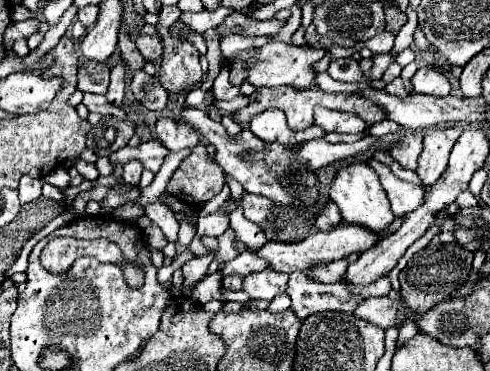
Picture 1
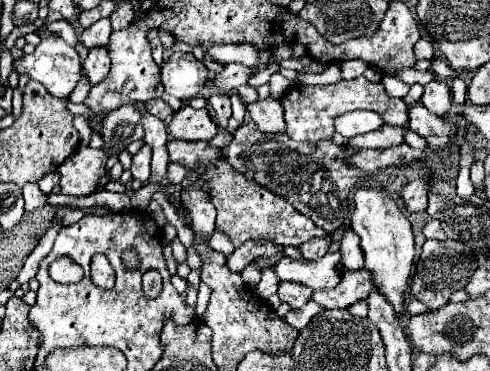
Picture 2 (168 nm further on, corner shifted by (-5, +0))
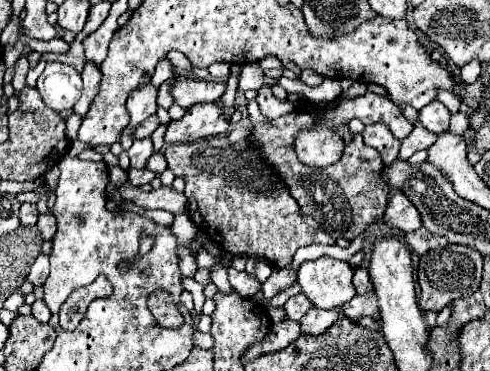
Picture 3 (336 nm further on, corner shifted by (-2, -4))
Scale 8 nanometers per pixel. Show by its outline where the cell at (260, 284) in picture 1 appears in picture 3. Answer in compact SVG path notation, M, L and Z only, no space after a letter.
M298 294L294 298L290 298L286 304L284 304L284 310L286 310L286 316L290 320L300 320L310 308L314 308L314 304L304 296L304 294Z

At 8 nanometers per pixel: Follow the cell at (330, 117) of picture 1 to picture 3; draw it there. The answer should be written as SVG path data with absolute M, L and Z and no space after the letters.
M384 124L366 126L362 136L364 136L364 144L366 146L372 146L372 148L376 148L380 152L380 156L382 156L386 166L398 158L400 140L394 138L394 134Z

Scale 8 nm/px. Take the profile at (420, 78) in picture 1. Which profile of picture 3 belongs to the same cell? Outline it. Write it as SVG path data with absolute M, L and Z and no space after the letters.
M434 102L432 106L426 106L420 110L420 122L430 132L444 132L450 124L450 112L442 102Z

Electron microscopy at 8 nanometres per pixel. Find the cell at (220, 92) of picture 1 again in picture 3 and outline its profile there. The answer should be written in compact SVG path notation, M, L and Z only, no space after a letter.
M262 86L262 88L258 90L256 102L260 104L260 110L262 110L262 114L264 114L268 120L276 120L276 118L288 114L288 112L294 108L292 102L288 102L288 100L278 100L278 98L272 94L272 88L270 88L270 86Z

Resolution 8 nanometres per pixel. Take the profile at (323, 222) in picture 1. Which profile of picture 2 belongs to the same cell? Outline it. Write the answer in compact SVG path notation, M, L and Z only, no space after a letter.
M345 228L341 234L341 256L343 256L343 266L347 270L359 270L364 268L364 253L359 246L359 236L351 230Z

